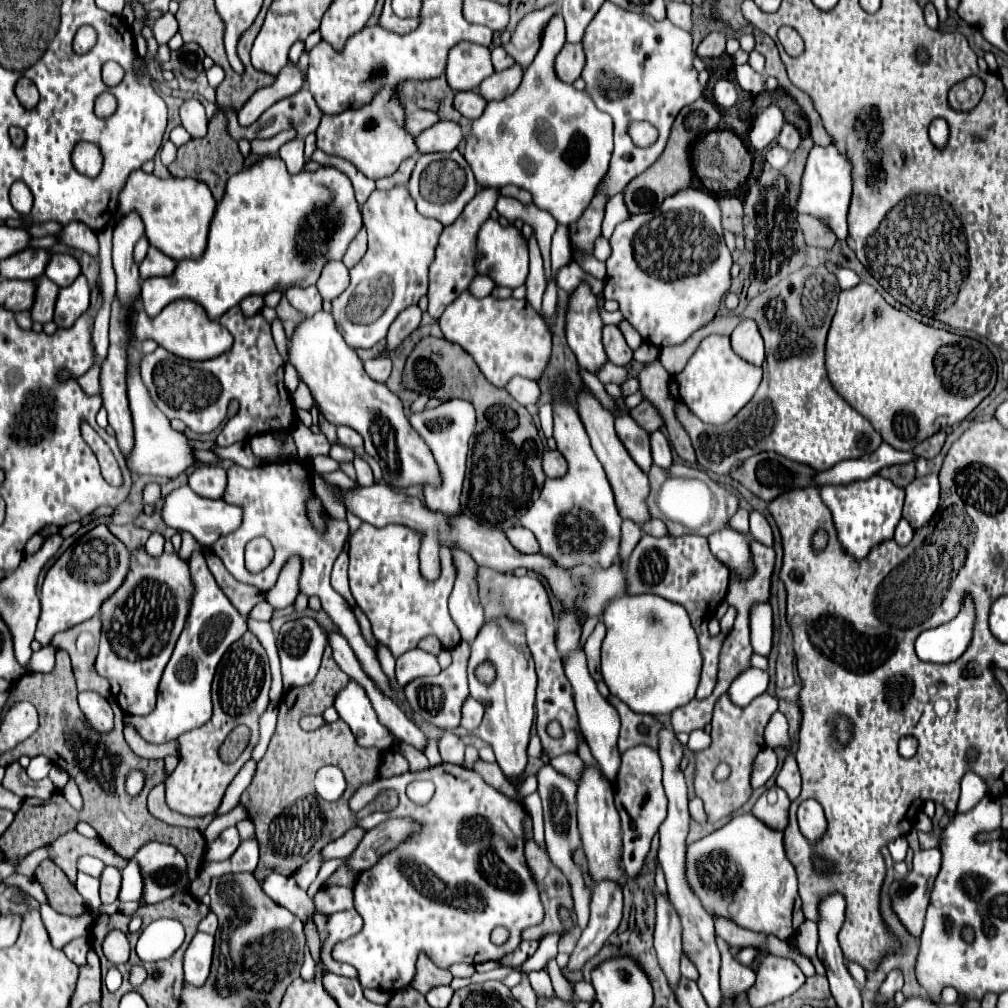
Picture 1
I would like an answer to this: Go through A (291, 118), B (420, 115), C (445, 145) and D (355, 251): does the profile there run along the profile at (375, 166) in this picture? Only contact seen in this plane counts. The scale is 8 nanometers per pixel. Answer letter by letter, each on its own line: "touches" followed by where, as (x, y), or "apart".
A: touches (319, 123)
B: touches (404, 128)
C: touches (416, 146)
D: apart

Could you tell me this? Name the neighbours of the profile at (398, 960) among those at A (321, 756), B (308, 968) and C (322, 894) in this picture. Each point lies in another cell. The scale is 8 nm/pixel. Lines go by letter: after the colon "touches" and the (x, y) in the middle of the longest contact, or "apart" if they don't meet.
A: touches (352, 796)
B: apart
C: touches (352, 898)

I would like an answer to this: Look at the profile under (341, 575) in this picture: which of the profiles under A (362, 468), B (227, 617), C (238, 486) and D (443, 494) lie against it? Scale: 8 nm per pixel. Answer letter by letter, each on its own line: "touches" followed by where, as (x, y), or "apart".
A: apart
B: apart
C: touches (333, 587)
D: apart

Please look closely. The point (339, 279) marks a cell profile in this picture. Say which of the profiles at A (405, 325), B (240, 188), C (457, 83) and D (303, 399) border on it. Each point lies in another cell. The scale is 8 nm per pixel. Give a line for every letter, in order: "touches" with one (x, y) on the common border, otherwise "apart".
A: apart
B: touches (323, 267)
C: apart
D: apart

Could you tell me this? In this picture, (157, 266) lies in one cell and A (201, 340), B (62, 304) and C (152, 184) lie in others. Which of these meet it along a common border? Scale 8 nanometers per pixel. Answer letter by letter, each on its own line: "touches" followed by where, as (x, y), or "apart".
A: apart
B: apart
C: touches (163, 253)

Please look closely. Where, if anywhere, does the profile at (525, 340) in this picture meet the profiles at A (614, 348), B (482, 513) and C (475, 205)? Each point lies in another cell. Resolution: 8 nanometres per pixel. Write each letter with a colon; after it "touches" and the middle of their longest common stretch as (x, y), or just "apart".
A: apart
B: touches (474, 361)
C: touches (449, 303)

